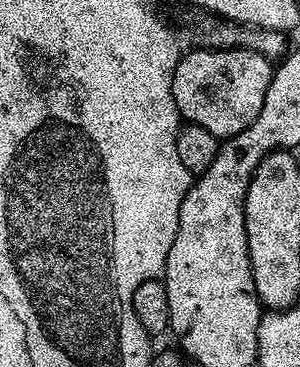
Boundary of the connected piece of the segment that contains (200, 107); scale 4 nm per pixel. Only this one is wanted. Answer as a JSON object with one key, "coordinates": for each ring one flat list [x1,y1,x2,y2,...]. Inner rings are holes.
{"coordinates":[[198,49,192,55,184,54,174,64,171,73,171,94,180,116,187,123,195,123,201,129,218,136,241,133,250,123,254,123,273,70,265,57,252,51,213,51]]}

